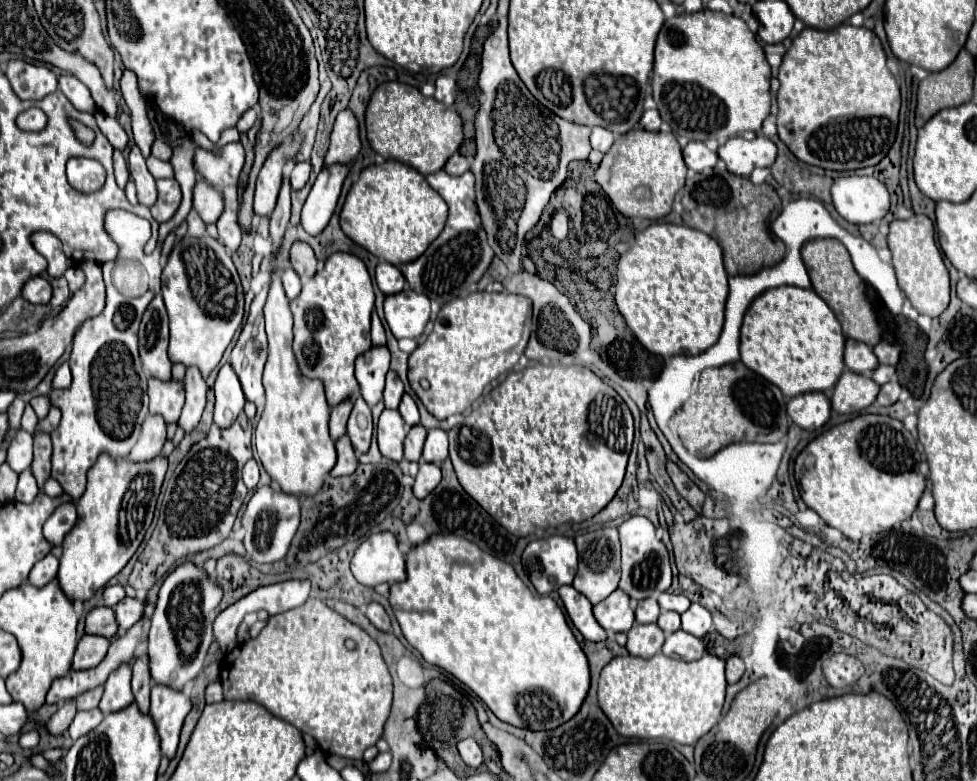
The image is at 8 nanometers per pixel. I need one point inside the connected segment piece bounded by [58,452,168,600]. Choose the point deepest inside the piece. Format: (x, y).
(116, 508)

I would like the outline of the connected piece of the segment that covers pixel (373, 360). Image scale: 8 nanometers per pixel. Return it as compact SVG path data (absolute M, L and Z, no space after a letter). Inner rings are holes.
M372 346L356 358L356 380L362 398L374 406L382 400L384 376L390 366L390 350L386 346Z

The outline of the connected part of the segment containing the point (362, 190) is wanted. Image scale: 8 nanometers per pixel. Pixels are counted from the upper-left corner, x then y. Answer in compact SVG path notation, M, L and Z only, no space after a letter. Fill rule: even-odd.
M388 160L380 166L368 166L362 170L360 178L352 184L350 194L346 196L344 208L340 212L340 226L348 238L352 238L368 252L372 252L376 258L382 258L398 266L416 260L430 246L430 242L442 232L446 218L448 218L446 202L438 196L438 192L430 188L430 184L426 184L424 176L408 164Z

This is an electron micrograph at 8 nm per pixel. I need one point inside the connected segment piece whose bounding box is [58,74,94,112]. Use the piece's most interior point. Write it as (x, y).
(77, 93)

